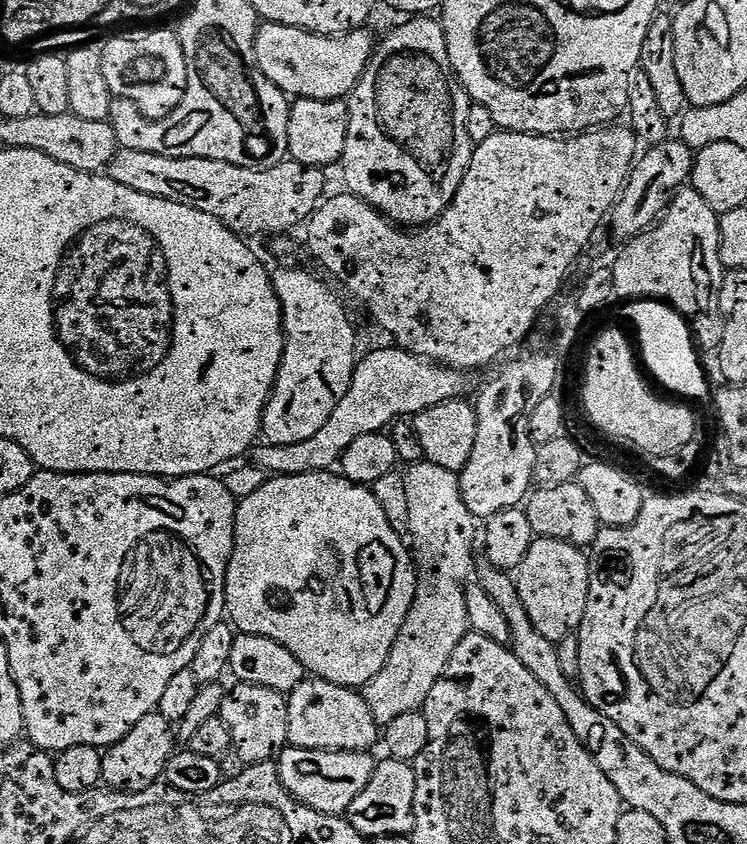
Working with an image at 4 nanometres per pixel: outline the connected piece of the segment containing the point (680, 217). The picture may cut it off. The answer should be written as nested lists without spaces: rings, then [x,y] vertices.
[[[685,186],[672,197],[658,223],[641,236],[627,241],[621,247],[624,249],[621,250],[620,257],[610,264],[617,297],[625,296],[623,299],[628,302],[647,298],[649,301],[663,301],[671,305],[681,316],[691,318],[691,333],[701,349],[719,349],[724,333],[724,319],[720,313],[720,287],[726,269],[722,266],[718,254],[719,221],[718,213],[710,206],[706,206],[706,198],[702,198],[702,194],[698,194],[695,188]]]

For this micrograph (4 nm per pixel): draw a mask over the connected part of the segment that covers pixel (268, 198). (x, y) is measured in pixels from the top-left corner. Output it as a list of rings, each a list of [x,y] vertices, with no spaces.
[[[120,148],[108,163],[106,175],[109,180],[130,190],[138,190],[138,194],[194,206],[194,210],[218,218],[232,232],[244,238],[275,238],[291,233],[291,228],[300,223],[301,227],[311,217],[326,196],[325,169],[311,168],[291,158],[264,167],[243,168],[206,158],[166,158],[162,154],[142,154],[142,150]]]

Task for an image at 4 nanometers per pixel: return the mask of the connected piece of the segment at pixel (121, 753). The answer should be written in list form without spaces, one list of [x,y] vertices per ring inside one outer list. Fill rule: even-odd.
[[[160,711],[146,714],[122,742],[113,744],[103,753],[102,781],[114,792],[141,792],[157,783],[164,775],[164,767],[177,751],[178,736],[173,721],[167,720]]]

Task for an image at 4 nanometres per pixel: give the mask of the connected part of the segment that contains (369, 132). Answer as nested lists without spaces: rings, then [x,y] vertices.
[[[428,14],[408,18],[393,32],[379,37],[356,89],[347,97],[348,133],[342,157],[344,184],[351,195],[377,208],[387,220],[408,230],[415,230],[438,220],[454,202],[458,186],[472,161],[474,145],[466,131],[472,99],[450,66],[446,34],[439,19]]]

